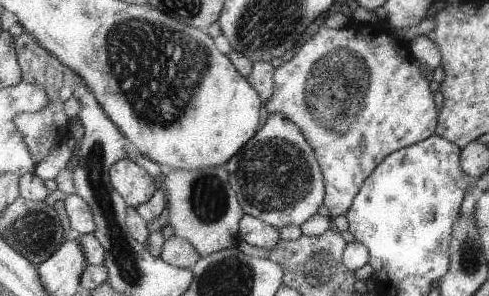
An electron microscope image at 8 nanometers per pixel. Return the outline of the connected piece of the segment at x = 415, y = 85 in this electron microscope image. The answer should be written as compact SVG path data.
M354 21L342 29L322 27L309 41L304 44L298 44L294 51L294 57L290 61L276 68L274 76L275 92L264 107L266 107L270 114L283 113L287 118L290 118L290 121L299 125L306 139L313 146L314 151L317 153L318 161L321 162L321 168L325 177L325 188L327 191L325 206L329 210L330 217L335 218L338 215L345 215L353 204L358 192L361 191L362 184L369 179L372 172L389 155L405 147L420 143L436 133L441 109L438 109L438 105L434 101L434 91L430 89L430 81L426 79L426 75L422 71L422 65L411 55L406 42L402 38L398 39L394 36L388 27L382 27L377 24L355 23Z

